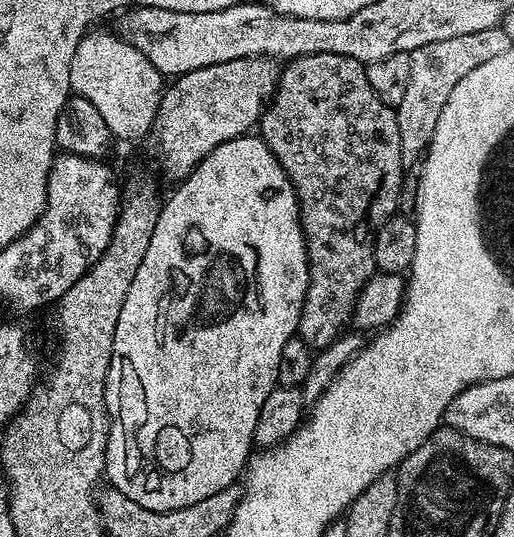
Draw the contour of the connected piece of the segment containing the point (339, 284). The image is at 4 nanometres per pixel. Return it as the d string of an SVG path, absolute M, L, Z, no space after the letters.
M312 53L311 55L301 55L289 60L281 68L278 77L278 88L274 91L274 98L267 102L266 109L262 112L261 127L260 138L266 142L268 149L272 149L276 161L280 161L280 165L293 179L294 189L298 192L302 231L306 235L306 252L310 258L310 288L306 294L304 309L301 310L297 334L299 338L302 338L307 344L319 351L333 343L345 330L344 325L346 323L348 325L351 322L358 295L362 292L363 285L375 275L376 268L374 265L374 231L368 225L367 215L363 211L354 211L354 207L358 207L358 199L338 199L338 195L334 195L334 183L330 183L330 179L326 179L326 171L322 171L322 175L318 175L318 179L314 179L314 163L310 163L310 159L314 159L314 151L318 151L318 155L322 155L322 147L314 147L314 139L346 139L346 143L374 143L374 147L400 147L398 113L395 108L384 105L380 101L380 97L376 97L372 85L368 85L368 73L365 66L360 61L356 61L352 57L344 57L340 53Z

